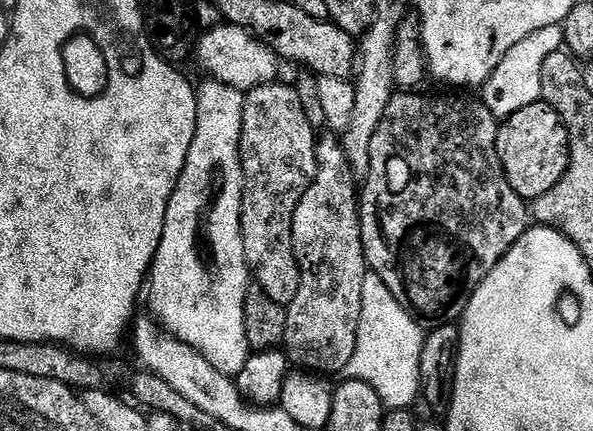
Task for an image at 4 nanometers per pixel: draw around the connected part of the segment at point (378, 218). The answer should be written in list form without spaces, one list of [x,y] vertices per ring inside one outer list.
[[[405,92],[409,94],[394,93],[390,100],[386,114],[378,126],[371,139],[371,148],[369,154],[368,173],[363,178],[363,193],[359,198],[359,205],[362,215],[368,219],[367,226],[377,230],[381,226],[381,234],[393,246],[401,246],[405,242],[405,262],[397,262],[394,266],[389,266],[386,270],[380,271],[382,280],[391,288],[395,300],[403,304],[403,308],[411,317],[429,328],[438,326],[447,326],[456,323],[461,315],[465,313],[467,304],[471,296],[479,288],[479,284],[503,260],[503,256],[509,251],[516,242],[525,235],[525,231],[531,225],[531,210],[527,205],[526,199],[520,198],[511,188],[507,176],[503,172],[503,164],[499,160],[497,151],[497,131],[499,129],[499,120],[492,112],[485,107],[484,101],[477,102],[456,102],[453,98],[424,98],[421,92]]]

